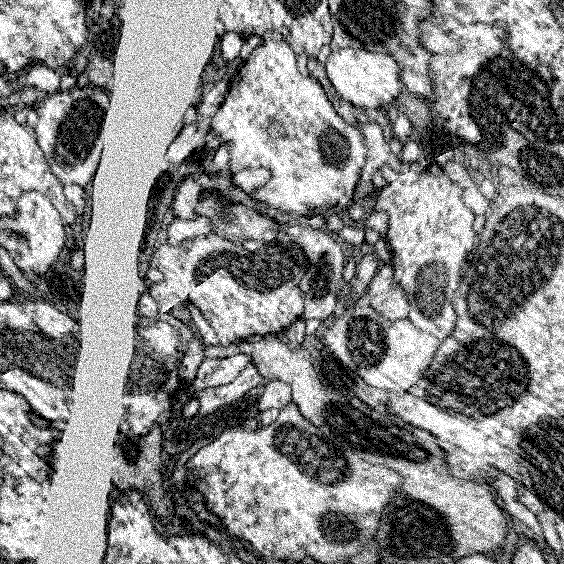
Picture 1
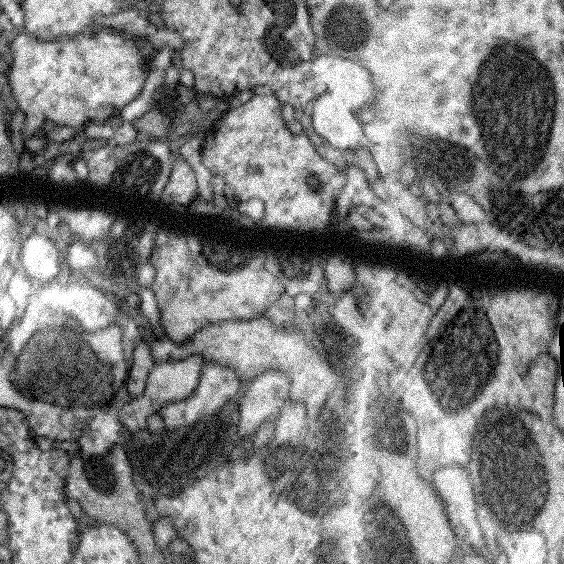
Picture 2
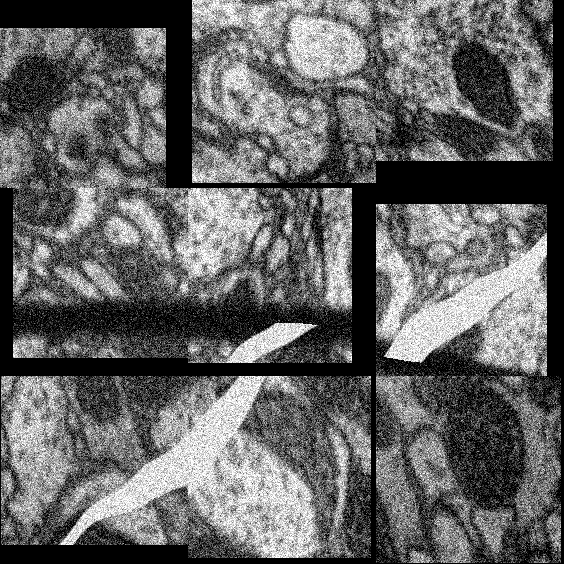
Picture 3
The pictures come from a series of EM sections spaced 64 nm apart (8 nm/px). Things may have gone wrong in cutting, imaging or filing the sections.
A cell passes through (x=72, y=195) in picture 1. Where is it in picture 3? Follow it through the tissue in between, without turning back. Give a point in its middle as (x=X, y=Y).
(x=119, y=229)

